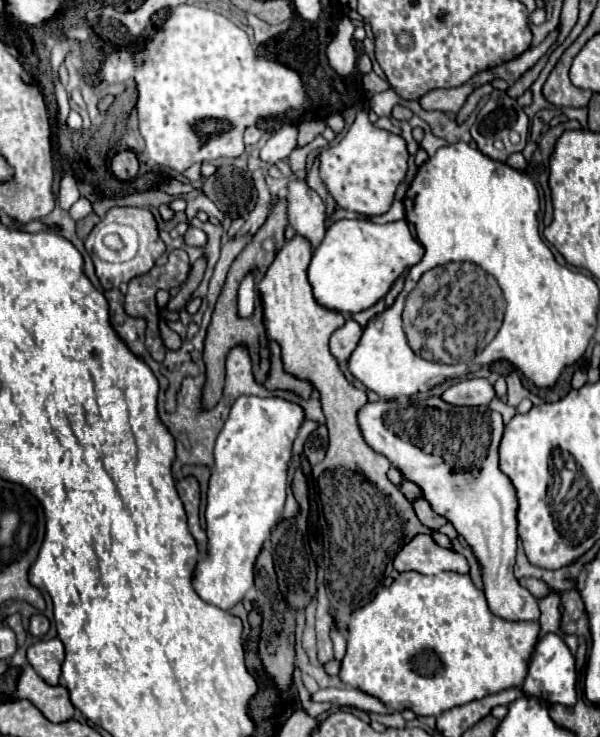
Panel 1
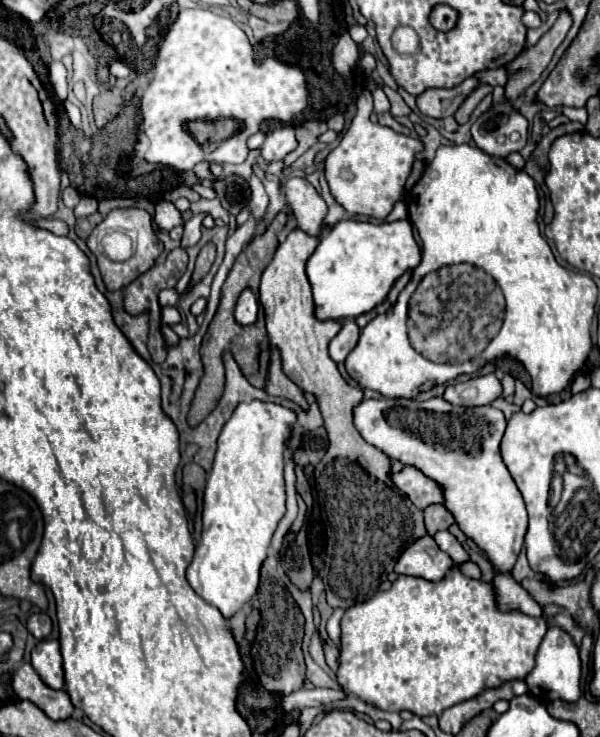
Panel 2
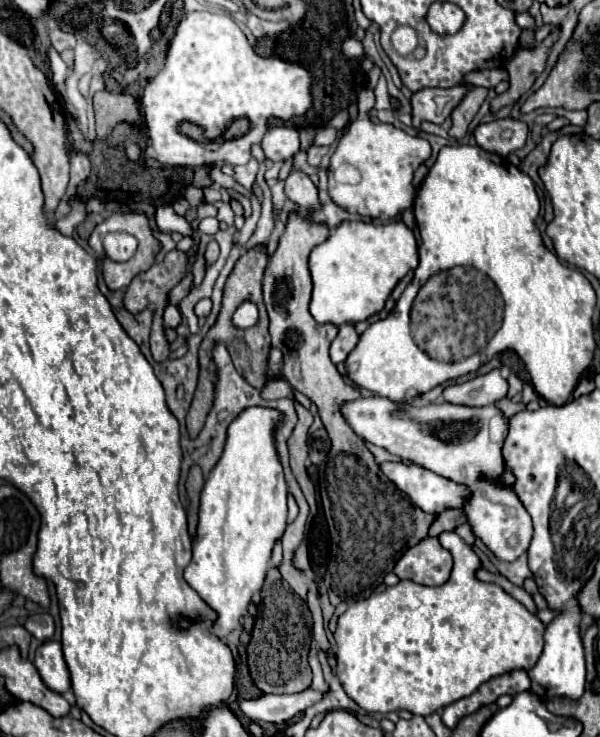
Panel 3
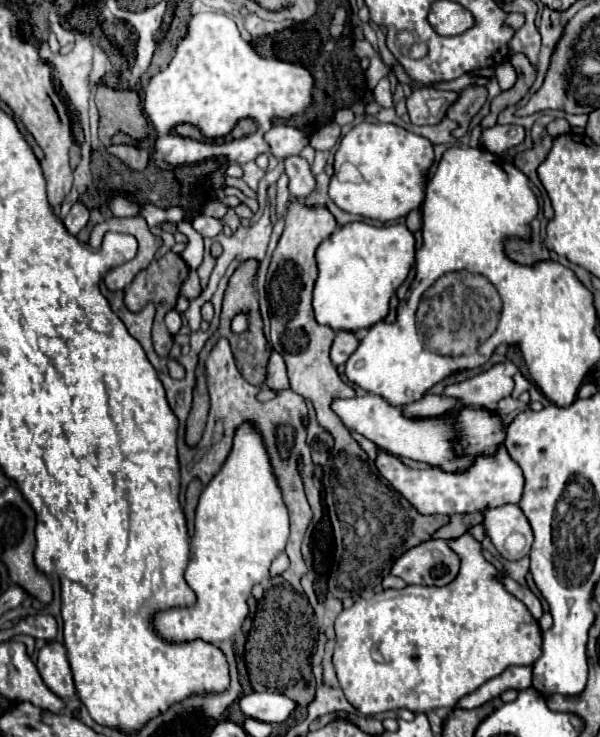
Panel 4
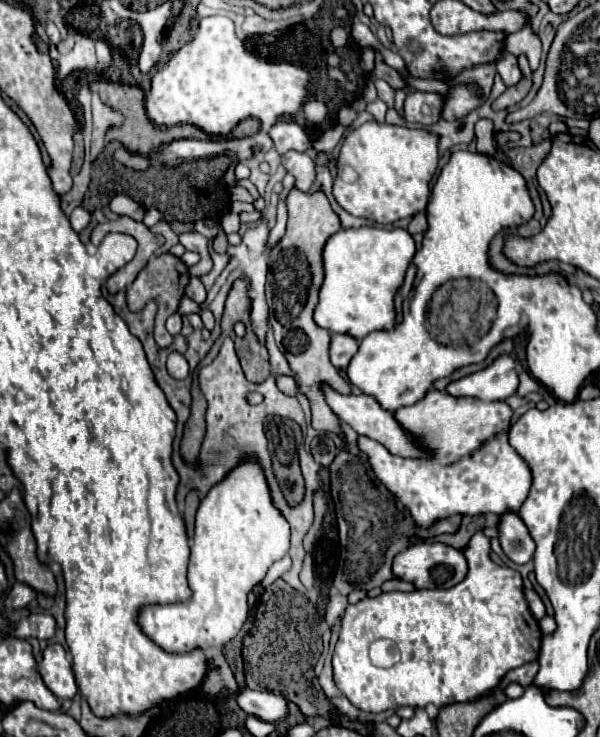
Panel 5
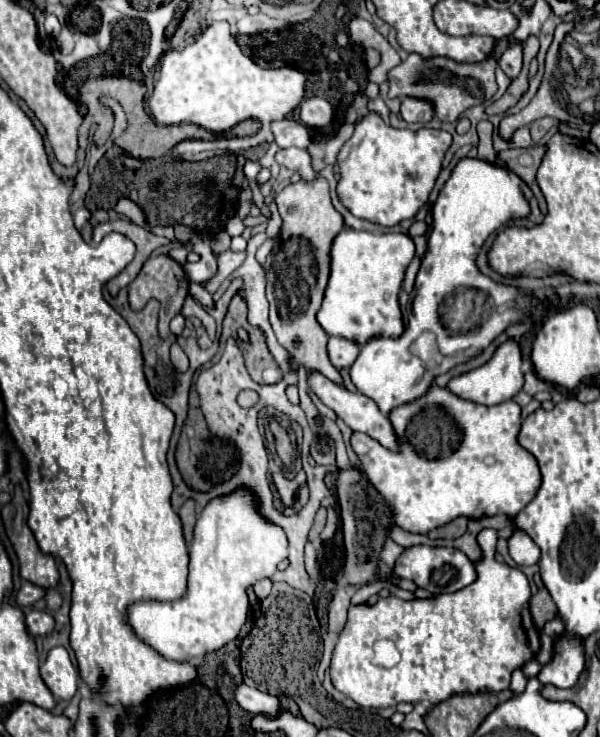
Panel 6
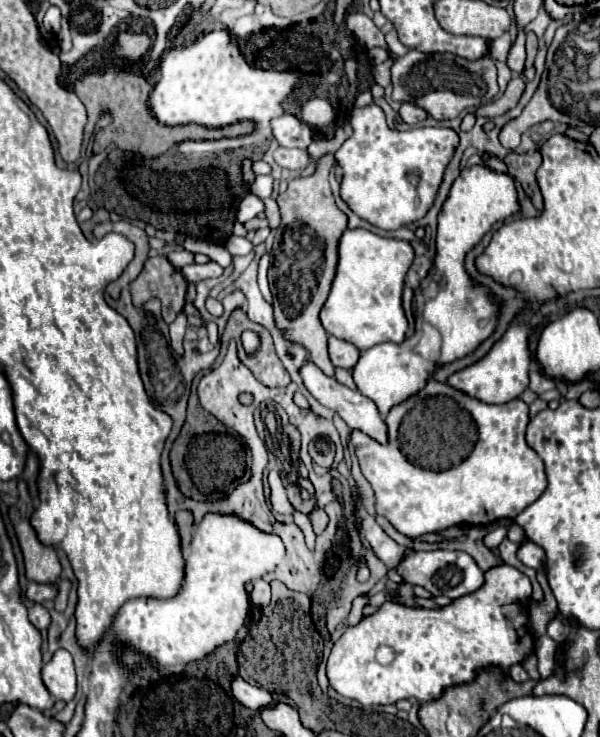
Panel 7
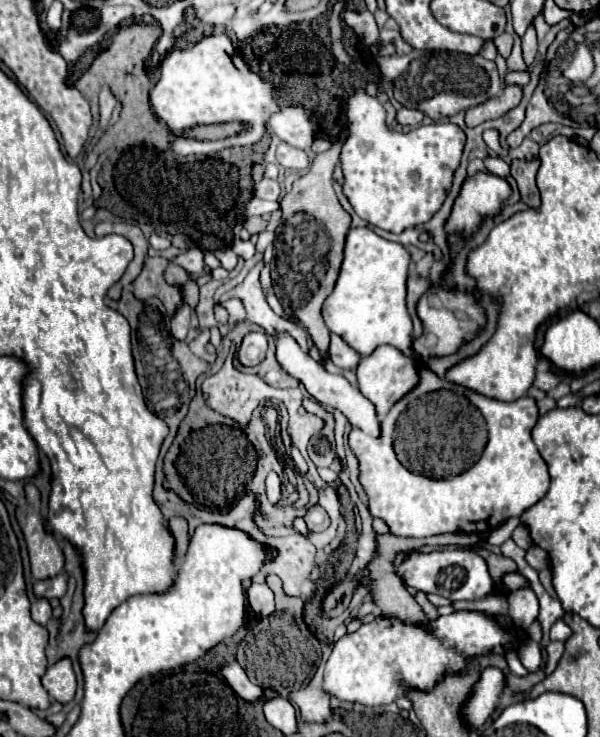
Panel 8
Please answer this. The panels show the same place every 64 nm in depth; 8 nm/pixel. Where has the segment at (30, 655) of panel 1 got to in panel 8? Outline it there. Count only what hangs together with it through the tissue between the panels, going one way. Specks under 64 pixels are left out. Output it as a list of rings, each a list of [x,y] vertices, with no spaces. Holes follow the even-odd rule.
[[[68,656],[60,658],[56,664],[48,666],[46,674],[42,676],[42,686],[48,690],[48,694],[66,704],[74,698],[76,694],[76,676],[72,670],[72,662]]]

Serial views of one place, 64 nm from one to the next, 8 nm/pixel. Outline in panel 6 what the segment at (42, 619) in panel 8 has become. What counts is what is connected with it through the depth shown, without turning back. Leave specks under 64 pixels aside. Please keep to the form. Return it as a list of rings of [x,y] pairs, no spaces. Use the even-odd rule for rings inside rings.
[[[33,608],[26,615],[26,628],[32,636],[48,636],[54,629],[55,621],[51,614]]]

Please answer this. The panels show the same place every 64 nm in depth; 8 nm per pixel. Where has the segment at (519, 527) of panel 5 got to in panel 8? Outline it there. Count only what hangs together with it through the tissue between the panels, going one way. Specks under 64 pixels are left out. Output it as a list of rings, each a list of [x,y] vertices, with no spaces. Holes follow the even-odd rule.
[[[530,546],[526,550],[526,562],[534,568],[534,570],[542,570],[548,566],[548,552],[544,548],[538,546]]]

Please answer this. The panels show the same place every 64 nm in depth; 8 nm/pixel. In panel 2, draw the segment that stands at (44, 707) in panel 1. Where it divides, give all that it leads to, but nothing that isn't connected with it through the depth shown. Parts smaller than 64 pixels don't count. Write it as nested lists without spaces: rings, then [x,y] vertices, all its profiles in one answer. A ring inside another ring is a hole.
[[[22,664],[12,676],[12,688],[22,700],[36,704],[48,718],[66,720],[72,716],[72,702],[66,690],[48,688],[30,664]]]

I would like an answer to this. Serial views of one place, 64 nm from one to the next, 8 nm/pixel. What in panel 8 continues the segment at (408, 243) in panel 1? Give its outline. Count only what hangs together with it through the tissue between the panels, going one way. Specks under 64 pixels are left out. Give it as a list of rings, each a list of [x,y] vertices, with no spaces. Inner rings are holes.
[[[352,228],[346,236],[344,260],[334,286],[334,292],[326,298],[322,308],[322,318],[332,334],[338,334],[348,346],[352,346],[358,354],[366,356],[380,344],[392,344],[402,352],[410,352],[412,342],[412,320],[406,310],[406,278],[410,266],[410,252],[398,244],[380,238],[368,228]]]

